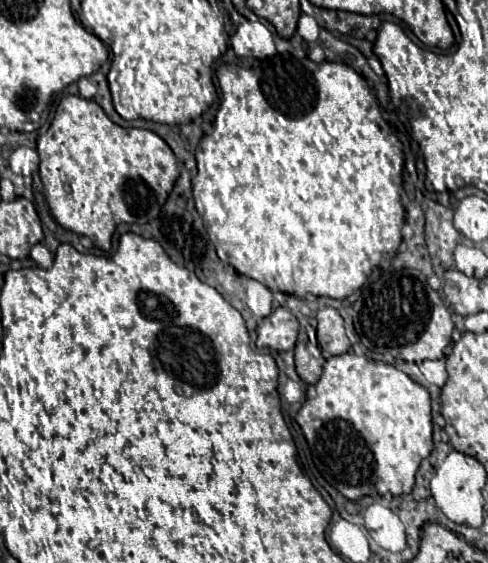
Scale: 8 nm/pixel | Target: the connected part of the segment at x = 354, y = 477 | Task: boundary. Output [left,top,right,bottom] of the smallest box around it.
[296,352,432,500]

